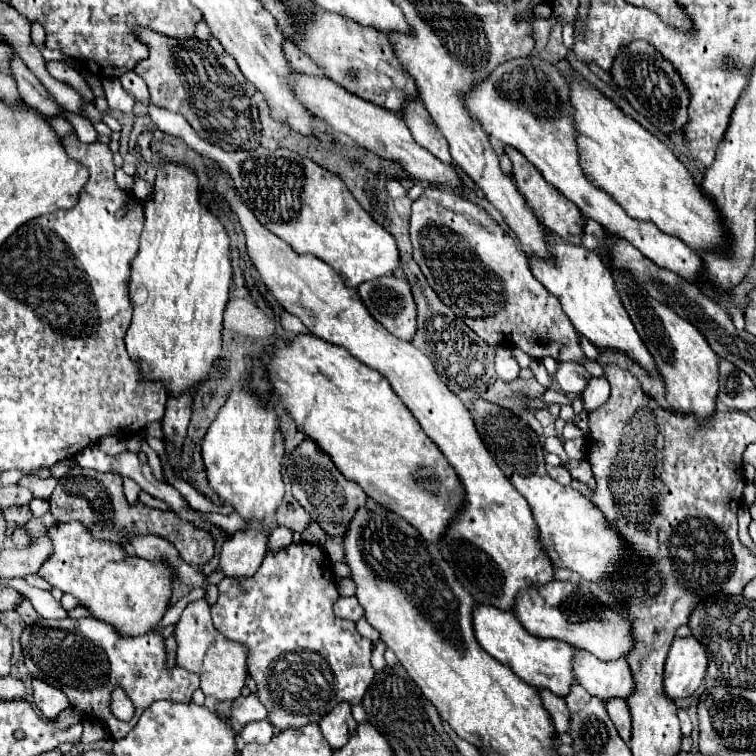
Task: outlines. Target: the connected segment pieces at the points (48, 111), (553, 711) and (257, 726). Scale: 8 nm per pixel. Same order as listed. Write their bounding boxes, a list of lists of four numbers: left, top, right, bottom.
[[10,56,60,116],[538,690,568,732],[240,720,274,744]]

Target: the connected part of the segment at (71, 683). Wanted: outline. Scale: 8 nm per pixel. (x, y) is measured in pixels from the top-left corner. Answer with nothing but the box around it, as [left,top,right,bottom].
[20,616,200,740]

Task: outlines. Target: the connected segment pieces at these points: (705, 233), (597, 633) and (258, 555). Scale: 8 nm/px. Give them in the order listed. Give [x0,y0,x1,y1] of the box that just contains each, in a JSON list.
[[562,68,724,248],[512,580,632,660],[218,524,268,578]]

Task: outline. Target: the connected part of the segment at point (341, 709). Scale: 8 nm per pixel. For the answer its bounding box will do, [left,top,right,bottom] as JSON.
[320,704,358,750]

